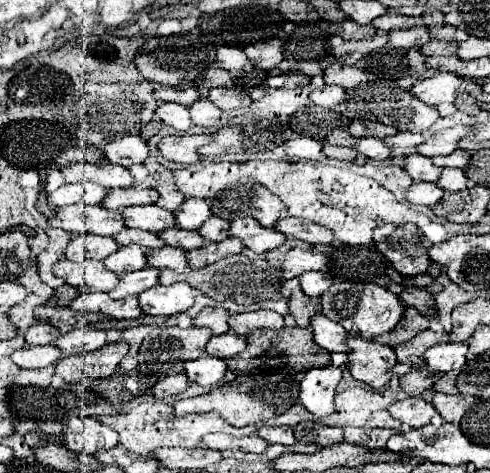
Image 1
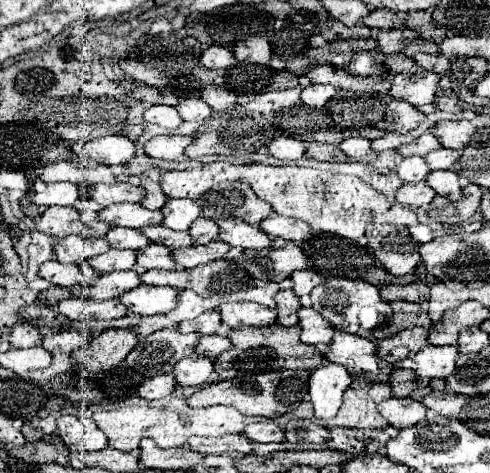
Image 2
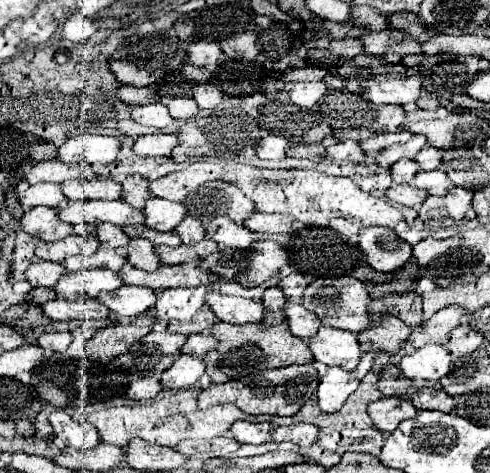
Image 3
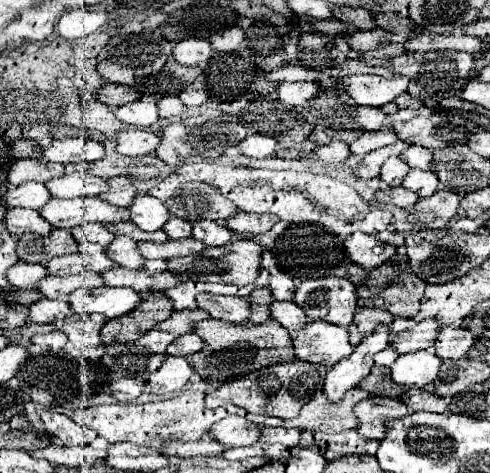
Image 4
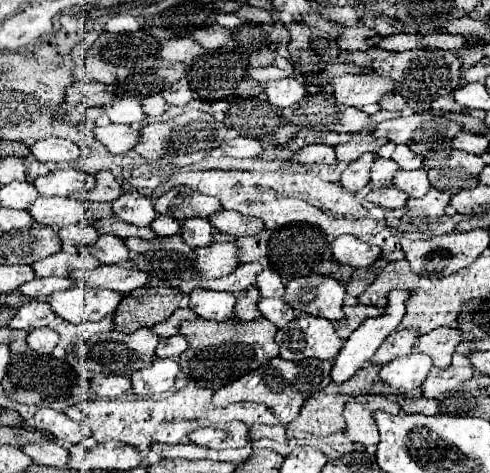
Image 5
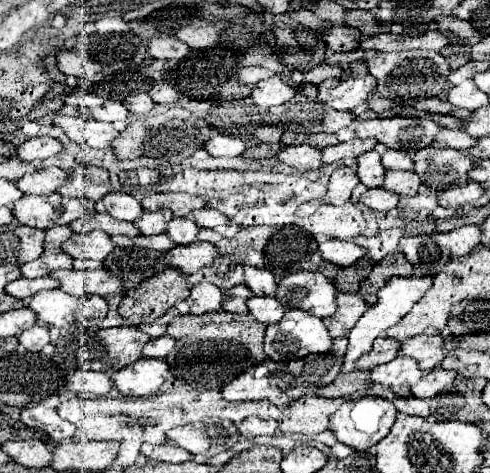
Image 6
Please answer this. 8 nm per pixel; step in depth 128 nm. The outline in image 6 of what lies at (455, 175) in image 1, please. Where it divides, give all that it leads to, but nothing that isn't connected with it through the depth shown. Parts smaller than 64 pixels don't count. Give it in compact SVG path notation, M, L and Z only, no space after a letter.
M388 170L386 176L384 176L384 190L390 190L390 192L396 192L396 194L408 194L408 196L414 196L418 190L420 190L420 178L416 172L394 172L394 170Z

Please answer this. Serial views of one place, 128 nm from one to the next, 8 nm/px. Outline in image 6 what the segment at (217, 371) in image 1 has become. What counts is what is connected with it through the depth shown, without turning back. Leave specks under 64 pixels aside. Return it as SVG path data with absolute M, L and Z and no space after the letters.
M140 358L136 364L128 364L120 372L114 372L110 378L118 392L126 398L144 398L152 396L164 384L164 372L168 364L164 360Z

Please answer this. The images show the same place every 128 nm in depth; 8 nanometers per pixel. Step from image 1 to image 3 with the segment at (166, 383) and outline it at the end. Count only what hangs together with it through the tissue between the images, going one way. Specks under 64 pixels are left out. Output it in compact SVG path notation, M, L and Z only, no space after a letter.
M141 377L138 380L130 380L130 384L126 388L126 396L132 400L146 400L146 398L154 398L160 390L162 390L162 386L156 378Z

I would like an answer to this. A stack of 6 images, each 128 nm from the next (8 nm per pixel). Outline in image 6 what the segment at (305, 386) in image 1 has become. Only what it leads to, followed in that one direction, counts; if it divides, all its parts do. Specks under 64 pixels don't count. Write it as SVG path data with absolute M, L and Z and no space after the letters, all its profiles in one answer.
M392 276L392 280L388 280L388 284L384 284L384 288L380 288L378 292L378 302L368 308L368 312L364 312L364 316L356 322L356 326L350 330L348 334L348 350L346 350L346 358L344 358L344 370L352 370L354 368L354 362L362 356L362 354L368 354L372 350L372 342L382 336L382 332L394 324L398 324L410 310L412 306L430 290L432 286L432 276Z

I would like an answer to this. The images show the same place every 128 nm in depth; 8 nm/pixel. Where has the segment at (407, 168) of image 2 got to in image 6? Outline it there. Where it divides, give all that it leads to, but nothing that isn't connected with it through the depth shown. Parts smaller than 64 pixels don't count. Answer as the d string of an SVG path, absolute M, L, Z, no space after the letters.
M368 150L356 158L356 176L366 188L380 188L384 182L384 166L380 164L380 154L376 150Z

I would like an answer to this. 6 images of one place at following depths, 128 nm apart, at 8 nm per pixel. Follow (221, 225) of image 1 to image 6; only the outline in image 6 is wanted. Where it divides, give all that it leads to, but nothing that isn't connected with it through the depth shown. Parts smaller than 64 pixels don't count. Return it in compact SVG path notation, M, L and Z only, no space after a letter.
M162 209L157 212L146 212L144 216L140 216L140 220L134 220L134 224L136 228L140 228L140 234L150 236L150 234L162 234L166 230L168 220L172 218L173 214L170 210Z

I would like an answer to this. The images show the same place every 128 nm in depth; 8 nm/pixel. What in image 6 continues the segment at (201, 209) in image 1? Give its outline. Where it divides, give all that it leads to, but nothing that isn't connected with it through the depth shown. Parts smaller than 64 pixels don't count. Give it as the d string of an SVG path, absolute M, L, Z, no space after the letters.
M108 192L102 198L102 204L110 216L118 220L126 220L126 222L134 222L136 218L144 214L140 202L132 194L126 194L126 192Z

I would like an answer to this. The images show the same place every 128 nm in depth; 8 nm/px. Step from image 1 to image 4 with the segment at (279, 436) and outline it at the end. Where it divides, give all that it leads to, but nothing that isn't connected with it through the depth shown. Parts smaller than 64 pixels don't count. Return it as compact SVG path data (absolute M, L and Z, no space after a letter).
M230 416L230 418L216 422L210 428L210 436L226 448L234 448L234 446L250 446L258 442L260 430L254 422L242 416Z

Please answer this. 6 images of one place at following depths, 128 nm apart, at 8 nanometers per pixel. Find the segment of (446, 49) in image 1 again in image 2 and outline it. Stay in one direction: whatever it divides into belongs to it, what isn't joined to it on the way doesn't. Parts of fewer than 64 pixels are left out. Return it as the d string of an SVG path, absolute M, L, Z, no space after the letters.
M416 38L410 46L404 48L404 52L408 56L414 56L416 52L428 52L428 54L438 54L438 44L430 42L430 40L424 40L424 38Z

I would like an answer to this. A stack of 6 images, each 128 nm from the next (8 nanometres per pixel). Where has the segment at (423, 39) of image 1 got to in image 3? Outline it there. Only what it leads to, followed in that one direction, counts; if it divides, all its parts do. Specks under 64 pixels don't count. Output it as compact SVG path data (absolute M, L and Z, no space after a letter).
M386 28L386 30L380 30L380 32L366 32L360 40L362 40L362 44L364 44L364 54L380 56L380 54L386 52L388 46L402 42L404 38L406 38L406 36L404 36L400 30Z

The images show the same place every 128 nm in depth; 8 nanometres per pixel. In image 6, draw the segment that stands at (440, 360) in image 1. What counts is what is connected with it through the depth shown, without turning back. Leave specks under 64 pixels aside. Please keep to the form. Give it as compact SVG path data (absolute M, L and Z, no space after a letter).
M396 356L392 362L380 364L370 370L370 378L376 384L384 386L414 386L422 378L422 370L416 360L406 356Z

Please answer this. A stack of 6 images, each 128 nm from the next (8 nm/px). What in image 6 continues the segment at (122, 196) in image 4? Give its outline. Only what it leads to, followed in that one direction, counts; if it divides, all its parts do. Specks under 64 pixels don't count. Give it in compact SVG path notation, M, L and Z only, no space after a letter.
M82 164L76 170L72 170L70 180L60 188L60 194L64 196L88 198L92 202L98 202L106 192L110 192L108 172L88 164Z

